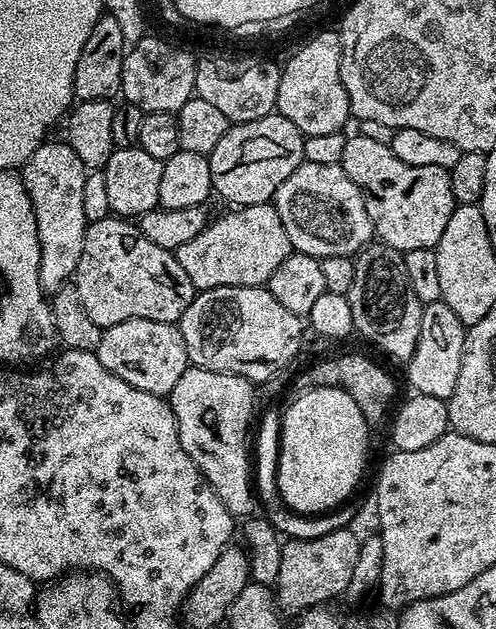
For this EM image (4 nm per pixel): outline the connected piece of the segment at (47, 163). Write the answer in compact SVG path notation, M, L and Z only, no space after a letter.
M64 140L43 142L20 168L21 180L36 212L36 232L40 236L42 249L42 288L50 296L73 279L76 264L80 264L80 248L84 248L84 232L88 225L84 216L84 180L87 173L80 156L76 156L76 152L72 152L72 148Z

